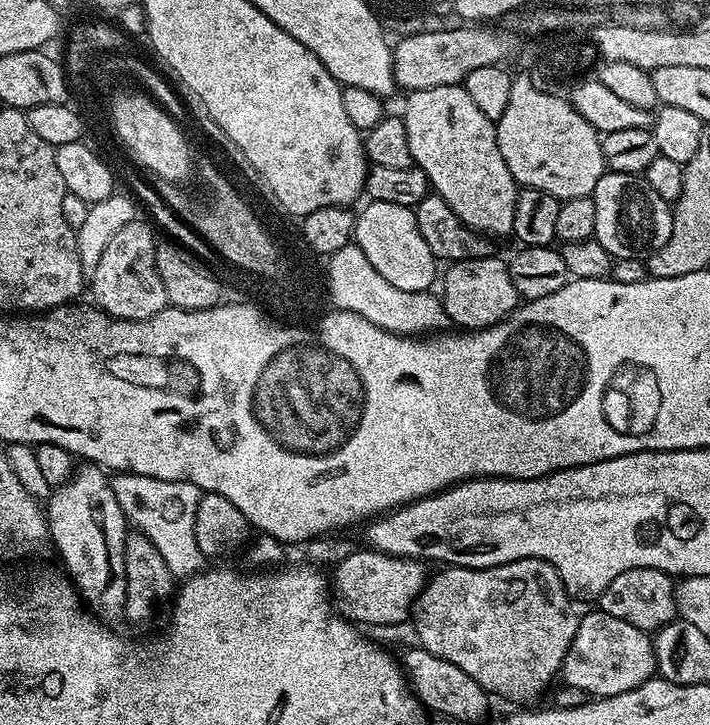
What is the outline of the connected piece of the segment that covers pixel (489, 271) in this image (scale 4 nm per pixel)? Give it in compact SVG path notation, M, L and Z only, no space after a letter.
M499 255L483 256L482 259L468 259L452 262L443 269L442 279L438 284L438 295L446 314L452 319L453 325L465 331L476 331L482 328L489 328L502 321L515 309L519 307L520 295L513 284L511 269L506 260L498 258Z

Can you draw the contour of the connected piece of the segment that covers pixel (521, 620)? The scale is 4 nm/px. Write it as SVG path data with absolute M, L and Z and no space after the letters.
M537 556L530 558L522 558L514 562L506 562L498 566L490 566L489 568L457 568L455 566L444 566L439 569L441 572L431 577L425 583L424 589L420 591L420 596L416 599L414 605L414 620L416 616L416 636L419 647L425 648L430 654L446 658L446 662L454 662L454 666L458 666L458 670L466 670L466 674L470 674L470 678L474 678L474 682L478 682L493 697L505 696L508 700L517 700L517 705L524 706L527 700L536 700L540 696L540 692L544 692L548 688L548 683L552 679L560 676L560 668L563 666L563 659L566 658L567 651L574 642L575 631L578 630L580 616L575 612L574 601L565 590L564 584L560 581L560 575L554 570L554 566L550 566L550 562L540 560Z

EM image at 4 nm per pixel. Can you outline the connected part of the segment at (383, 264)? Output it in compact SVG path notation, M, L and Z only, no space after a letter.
M368 200L365 208L355 213L352 235L354 243L361 248L366 259L387 282L400 290L426 291L437 283L438 261L436 255L426 246L422 230L418 230L416 213L398 202Z

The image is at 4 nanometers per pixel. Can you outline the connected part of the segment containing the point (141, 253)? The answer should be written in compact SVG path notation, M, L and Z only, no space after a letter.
M142 220L130 221L114 234L114 238L110 238L110 242L106 242L106 250L102 250L98 266L94 266L90 273L91 303L116 320L145 320L169 307L166 286L162 286L156 265L158 237Z

